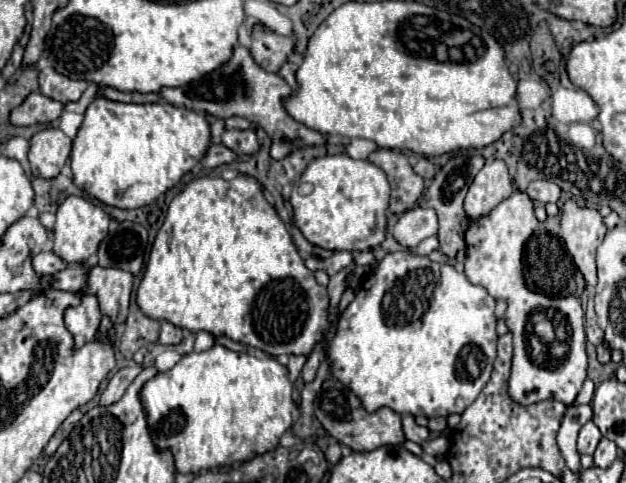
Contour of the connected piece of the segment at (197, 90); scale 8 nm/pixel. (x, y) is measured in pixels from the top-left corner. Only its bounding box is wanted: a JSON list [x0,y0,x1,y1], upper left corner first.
[161,43,327,159]

